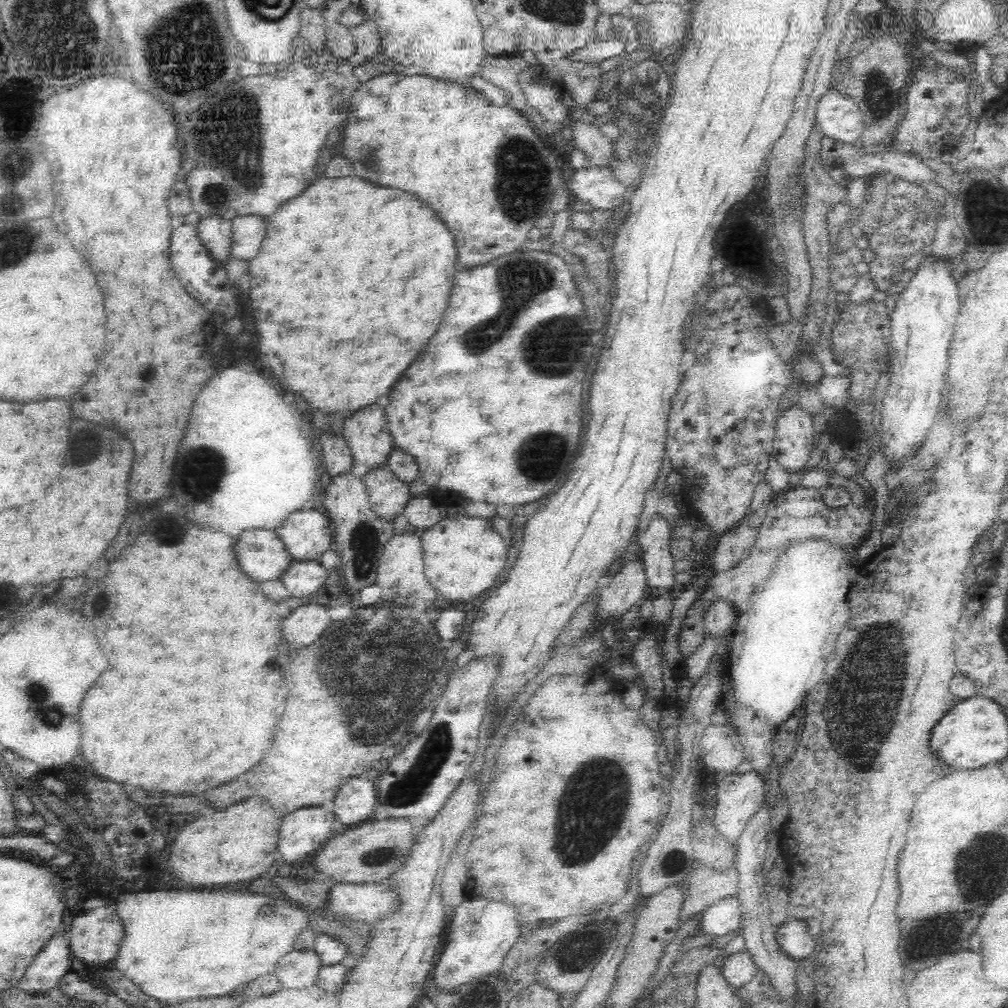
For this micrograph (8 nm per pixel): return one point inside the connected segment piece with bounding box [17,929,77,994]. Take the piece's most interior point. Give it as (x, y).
(42, 975)

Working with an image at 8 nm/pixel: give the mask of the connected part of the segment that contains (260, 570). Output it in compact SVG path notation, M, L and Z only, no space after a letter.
M246 530L238 536L234 554L240 570L254 580L280 578L293 561L279 536L270 530Z

